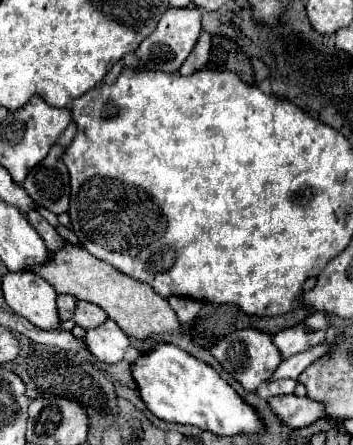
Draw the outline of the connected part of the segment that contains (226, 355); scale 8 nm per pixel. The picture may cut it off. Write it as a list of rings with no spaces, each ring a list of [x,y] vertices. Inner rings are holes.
[[[237,330],[229,336],[225,336],[223,340],[219,340],[213,348],[211,348],[211,354],[217,358],[217,362],[247,390],[247,392],[255,392],[257,386],[261,382],[267,382],[275,368],[281,364],[283,356],[281,352],[275,348],[271,336],[267,336],[265,332],[259,332],[259,330]]]

